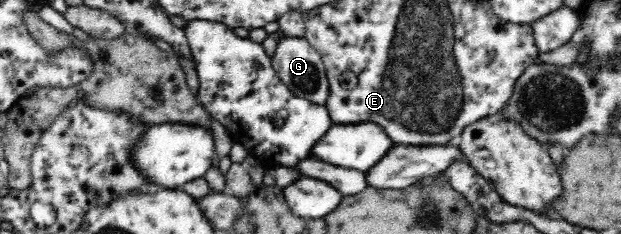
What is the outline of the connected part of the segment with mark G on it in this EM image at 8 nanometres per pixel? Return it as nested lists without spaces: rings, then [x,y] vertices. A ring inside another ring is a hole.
[[[278,36],[277,50],[271,59],[272,68],[280,78],[280,81],[300,99],[305,99],[314,105],[328,103],[330,86],[325,71],[324,61],[320,52],[316,51],[305,37],[281,37]]]

